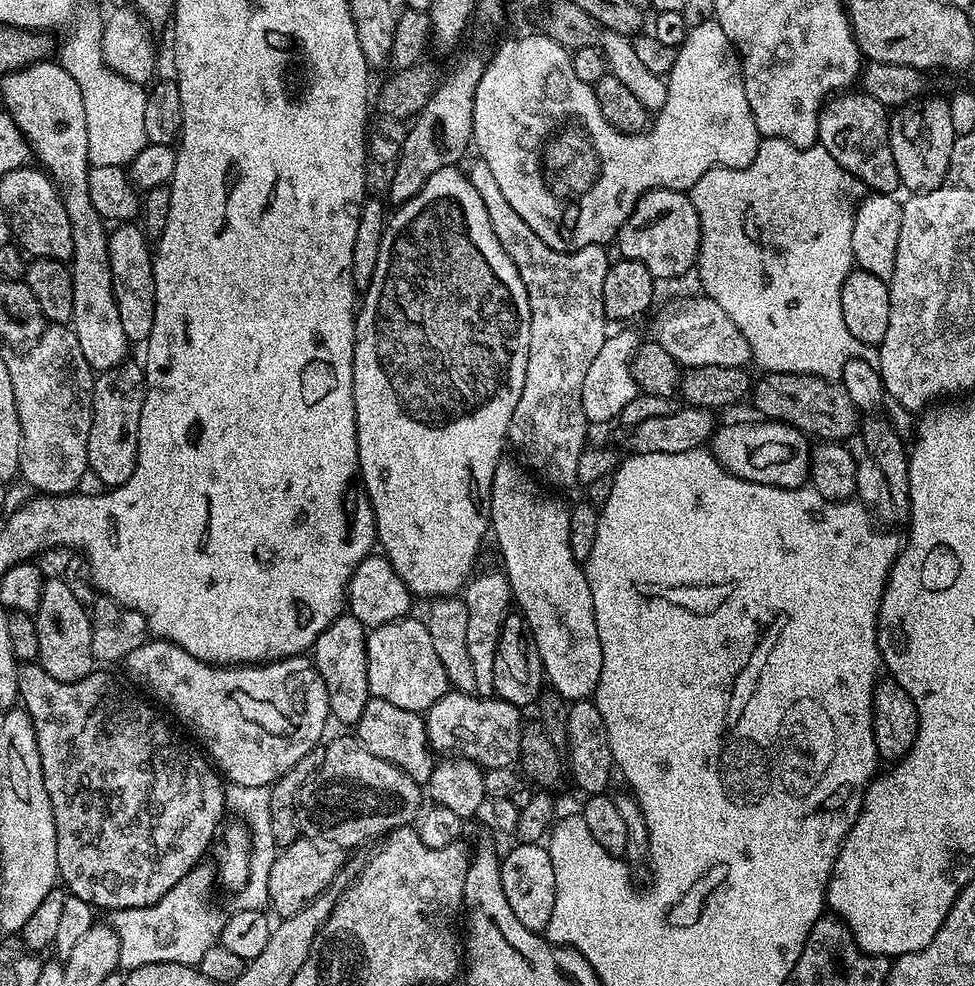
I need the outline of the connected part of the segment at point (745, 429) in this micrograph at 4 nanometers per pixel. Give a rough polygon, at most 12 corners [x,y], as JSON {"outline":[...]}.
{"outline":[[791,424],[717,427],[711,455],[755,484],[798,488],[809,437]]}

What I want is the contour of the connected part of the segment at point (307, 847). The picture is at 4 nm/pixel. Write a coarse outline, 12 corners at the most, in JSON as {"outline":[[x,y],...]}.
{"outline":[[299,839],[270,866],[267,903],[293,916],[341,875],[345,849]]}

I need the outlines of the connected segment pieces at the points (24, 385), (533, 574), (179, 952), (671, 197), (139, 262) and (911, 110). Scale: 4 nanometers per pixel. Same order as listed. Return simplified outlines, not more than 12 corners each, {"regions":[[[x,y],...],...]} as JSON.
{"regions":[[[71,327],[7,357],[19,479],[72,494],[94,373]],[[501,458],[490,532],[551,691],[595,697],[602,642],[570,508]],[[193,868],[156,904],[111,913],[121,969],[196,966],[226,916]],[[647,192],[616,234],[657,282],[700,253],[688,192]],[[139,225],[108,232],[114,302],[129,343],[156,309],[151,245]],[[948,100],[891,113],[888,141],[909,193],[939,188],[956,141]]]}

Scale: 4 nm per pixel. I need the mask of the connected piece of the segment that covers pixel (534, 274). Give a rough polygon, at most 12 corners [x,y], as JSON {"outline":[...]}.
{"outline":[[466,172],[530,302],[507,443],[545,485],[576,484],[582,382],[606,338],[599,244],[559,252]]}

